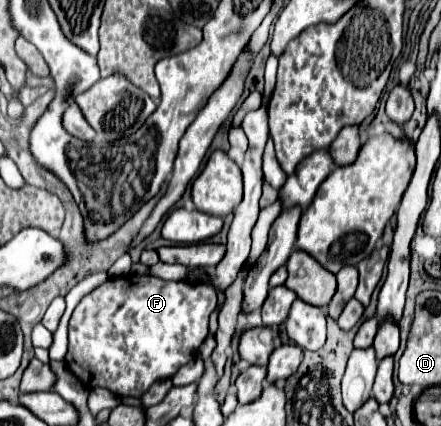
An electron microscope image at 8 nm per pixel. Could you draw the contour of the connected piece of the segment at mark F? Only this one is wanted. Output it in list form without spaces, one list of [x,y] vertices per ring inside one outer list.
[[[125,275],[107,279],[75,307],[69,321],[69,349],[65,363],[89,389],[103,387],[119,397],[141,397],[155,381],[173,377],[181,365],[193,361],[209,329],[209,315],[217,307],[217,295],[207,283],[163,281],[153,275]]]

